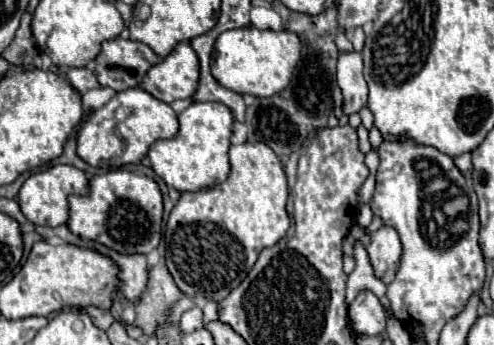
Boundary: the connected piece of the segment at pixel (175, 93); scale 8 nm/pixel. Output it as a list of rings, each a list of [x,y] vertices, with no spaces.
[[[179,43],[175,51],[161,59],[145,75],[143,89],[163,103],[191,99],[199,85],[199,61],[189,43]]]

